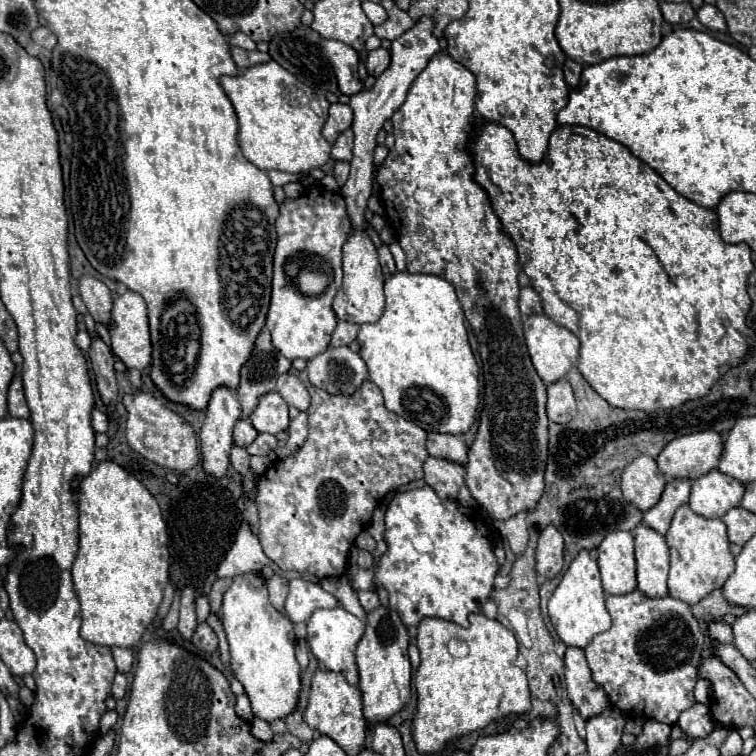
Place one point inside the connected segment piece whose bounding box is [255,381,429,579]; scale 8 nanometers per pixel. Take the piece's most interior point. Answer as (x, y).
(354, 443)

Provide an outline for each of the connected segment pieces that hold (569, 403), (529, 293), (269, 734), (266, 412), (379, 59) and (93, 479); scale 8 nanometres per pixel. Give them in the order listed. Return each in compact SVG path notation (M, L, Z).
M561 379L547 387L547 417L553 423L567 423L575 415L575 397L571 385Z
M533 287L521 289L521 295L519 295L519 309L521 309L521 315L539 315L539 313L543 313L541 297L537 295L537 291L535 291Z
M253 719L253 729L251 729L251 733L257 737L257 739L261 739L261 741L271 741L273 739L273 731L271 731L271 727L269 727L269 723L267 721L263 721L263 719Z
M267 393L265 397L261 397L257 409L253 411L251 423L259 433L277 435L285 431L289 425L289 413L283 397L279 393Z
M379 47L379 49L373 49L367 53L365 57L365 67L367 67L367 73L373 75L373 77L379 77L391 63L391 55L387 49Z
M113 461L99 463L87 477L75 479L73 487L79 489L79 551L71 573L81 603L81 637L105 647L135 647L157 615L169 577L169 537L159 503L141 481Z

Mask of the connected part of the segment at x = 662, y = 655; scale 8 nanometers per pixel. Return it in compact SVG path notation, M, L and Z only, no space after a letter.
M639 591L609 595L605 605L613 625L585 649L593 681L607 693L611 705L623 713L673 725L681 711L697 703L693 687L707 645L691 607L673 597L647 599Z

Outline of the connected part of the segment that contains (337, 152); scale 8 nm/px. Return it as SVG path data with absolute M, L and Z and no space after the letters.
M347 129L335 141L333 151L331 151L331 159L333 161L351 161L351 149L353 149L353 131Z

